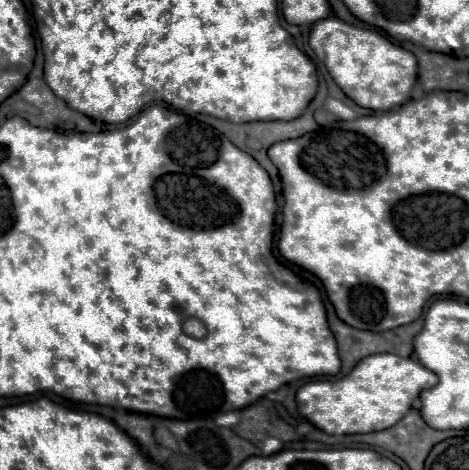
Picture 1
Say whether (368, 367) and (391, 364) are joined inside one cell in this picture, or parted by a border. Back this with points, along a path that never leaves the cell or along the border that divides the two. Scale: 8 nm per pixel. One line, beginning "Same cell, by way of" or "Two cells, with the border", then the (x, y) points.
Same cell, by way of (389, 362)

